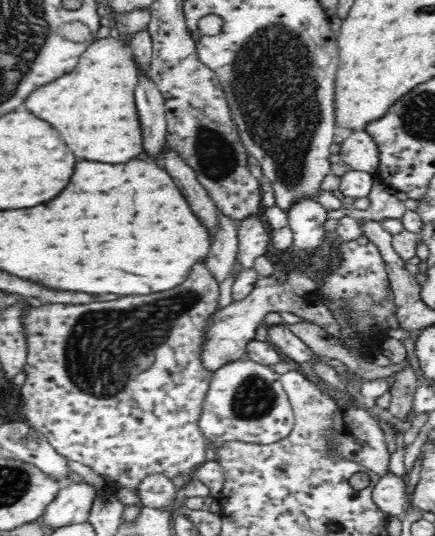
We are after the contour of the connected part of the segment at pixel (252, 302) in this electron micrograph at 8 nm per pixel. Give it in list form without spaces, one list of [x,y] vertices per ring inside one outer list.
[[[271,275],[271,277],[259,277],[255,289],[247,297],[244,297],[240,302],[229,303],[223,309],[217,309],[207,319],[203,345],[201,345],[198,354],[201,368],[205,372],[213,373],[225,365],[239,361],[246,354],[248,345],[255,340],[257,329],[265,324],[265,316],[271,312],[295,314],[320,325],[323,330],[333,337],[339,335],[339,325],[337,325],[335,318],[331,316],[331,312],[323,304],[314,304],[313,306],[305,304],[303,298],[292,292],[287,285],[278,285],[274,275]]]

